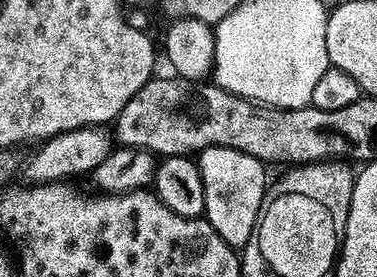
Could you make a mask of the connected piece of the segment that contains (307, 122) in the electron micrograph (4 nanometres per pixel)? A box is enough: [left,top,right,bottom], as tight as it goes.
[115,78,350,164]

